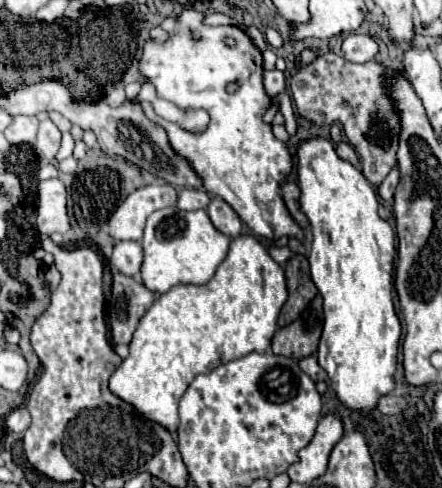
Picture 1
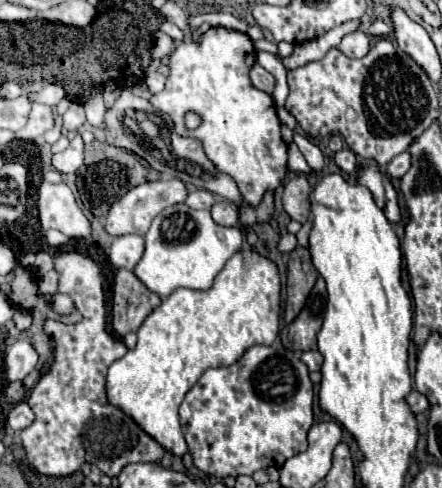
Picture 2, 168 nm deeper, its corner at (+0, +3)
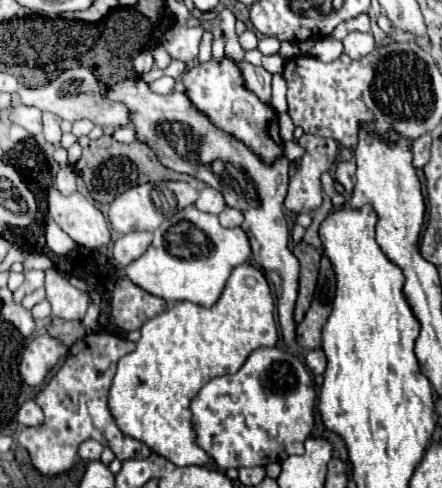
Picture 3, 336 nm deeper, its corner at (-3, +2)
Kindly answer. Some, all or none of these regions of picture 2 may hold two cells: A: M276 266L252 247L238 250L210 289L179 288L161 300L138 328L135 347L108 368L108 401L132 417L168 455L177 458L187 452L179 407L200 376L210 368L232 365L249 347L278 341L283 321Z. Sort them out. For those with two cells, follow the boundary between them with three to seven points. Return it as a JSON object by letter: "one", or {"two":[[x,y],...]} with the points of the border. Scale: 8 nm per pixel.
{"A":"one"}

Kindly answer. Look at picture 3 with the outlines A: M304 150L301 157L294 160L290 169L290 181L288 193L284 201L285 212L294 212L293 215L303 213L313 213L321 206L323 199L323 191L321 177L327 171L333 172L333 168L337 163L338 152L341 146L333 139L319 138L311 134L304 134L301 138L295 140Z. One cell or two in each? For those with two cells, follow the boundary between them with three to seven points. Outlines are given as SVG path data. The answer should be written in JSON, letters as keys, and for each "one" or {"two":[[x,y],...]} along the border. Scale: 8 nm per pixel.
{"A":"one"}

